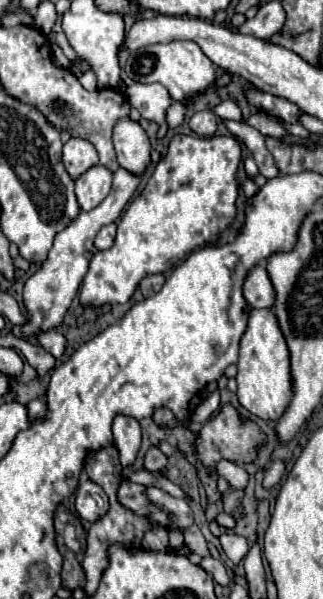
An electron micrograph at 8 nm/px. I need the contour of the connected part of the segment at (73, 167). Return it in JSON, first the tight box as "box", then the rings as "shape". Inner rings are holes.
{"box":[63,137,99,179],"shape":[[[71,137],[63,145],[63,165],[73,179],[77,179],[81,173],[85,173],[89,167],[93,167],[97,163],[99,163],[97,151],[95,151],[93,143],[89,143],[87,139]]]}

